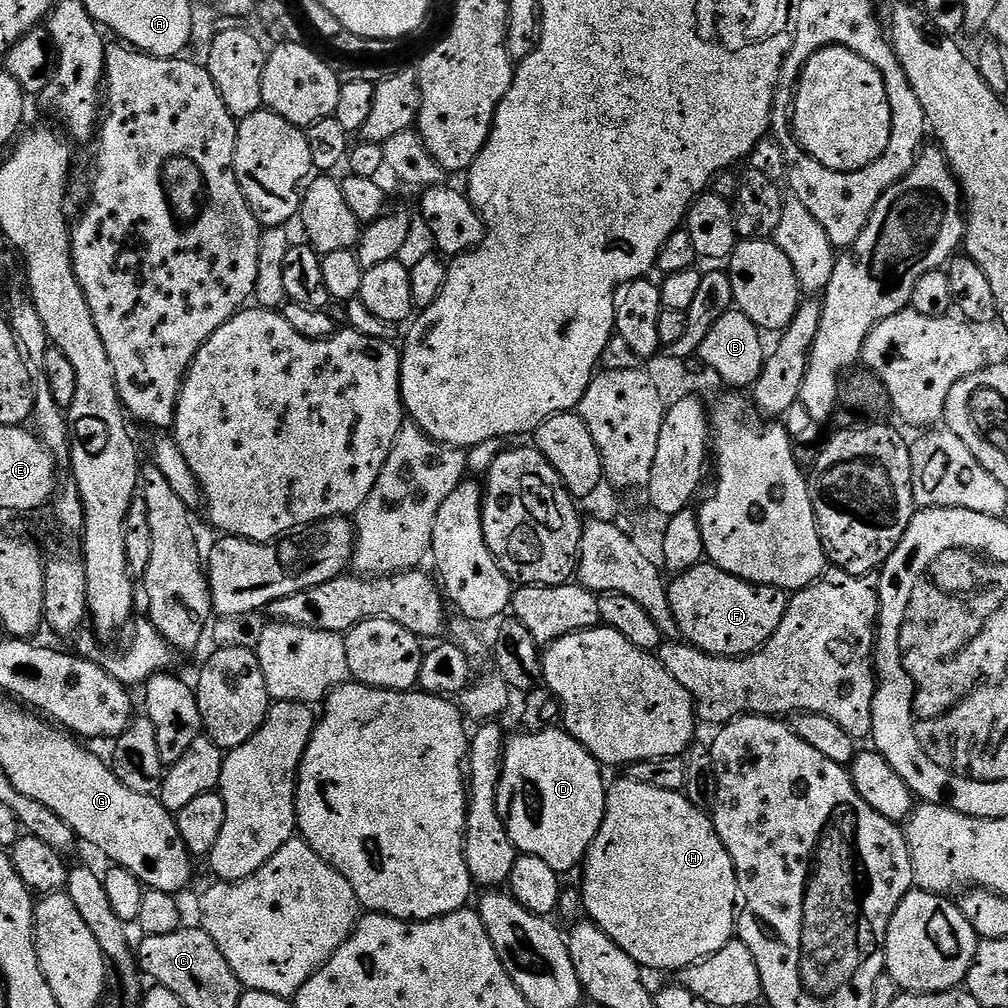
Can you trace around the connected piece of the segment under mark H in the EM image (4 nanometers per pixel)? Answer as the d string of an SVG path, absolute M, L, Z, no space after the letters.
M627 778L616 780L613 784L611 781L607 785L607 790L608 797L606 798L602 826L584 858L582 865L584 885L579 885L578 888L587 919L598 925L618 947L626 950L626 954L630 954L630 958L634 958L634 962L638 962L641 969L644 970L653 968L656 972L676 974L692 964L697 964L699 960L705 960L718 950L722 950L722 946L729 944L738 932L738 889L734 862L730 858L726 846L718 838L716 827L712 825L711 815L703 807L692 804L684 792L658 790L654 786L646 786L642 782L634 782Z

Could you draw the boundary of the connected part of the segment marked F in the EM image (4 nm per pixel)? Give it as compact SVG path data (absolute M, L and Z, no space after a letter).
M711 562L696 564L677 575L667 587L681 637L711 656L748 656L757 652L778 630L790 599L782 588L752 584Z

